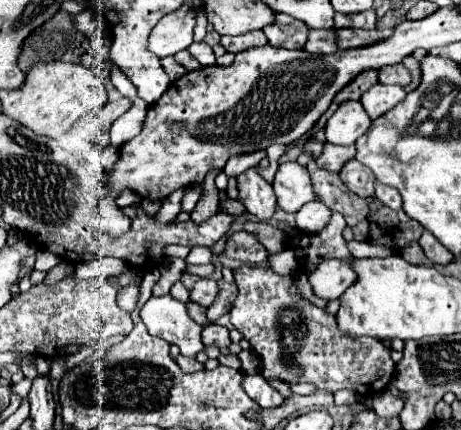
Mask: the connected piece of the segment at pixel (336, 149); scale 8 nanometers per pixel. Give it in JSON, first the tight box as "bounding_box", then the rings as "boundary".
{"bounding_box":[316,143,356,173],"boundary":[[[326,143],[324,153],[316,159],[316,163],[320,163],[320,167],[324,167],[324,169],[328,169],[328,171],[340,173],[342,167],[344,167],[348,161],[352,161],[354,157],[356,157],[356,147],[354,147],[354,145],[340,147],[340,145]]]}

